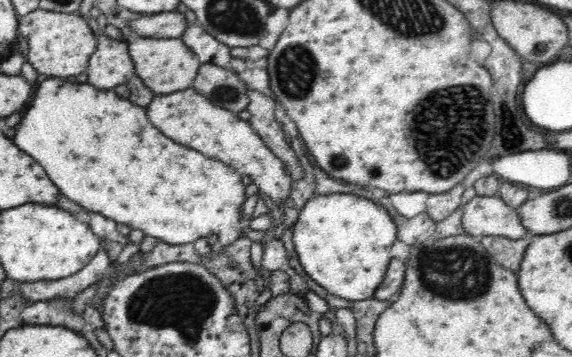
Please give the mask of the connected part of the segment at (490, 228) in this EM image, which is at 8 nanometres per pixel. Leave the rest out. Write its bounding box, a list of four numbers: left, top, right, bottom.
[461,195,528,240]

